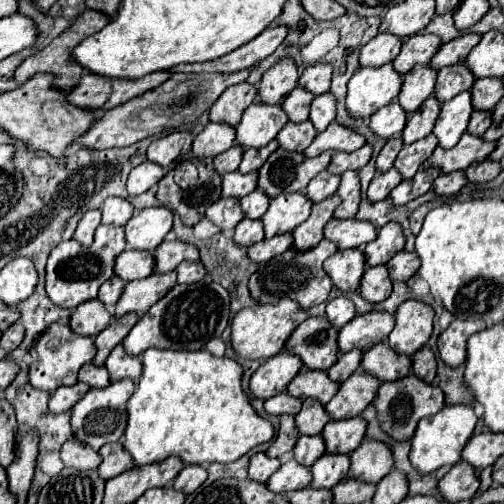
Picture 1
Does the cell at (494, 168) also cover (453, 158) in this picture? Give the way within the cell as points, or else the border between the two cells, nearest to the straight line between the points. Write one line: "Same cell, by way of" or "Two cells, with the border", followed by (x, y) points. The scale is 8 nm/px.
Two cells, with the border (465, 171), (468, 167), (470, 167), (471, 164), (474, 164), (475, 162), (482, 162), (483, 160), (488, 159)

